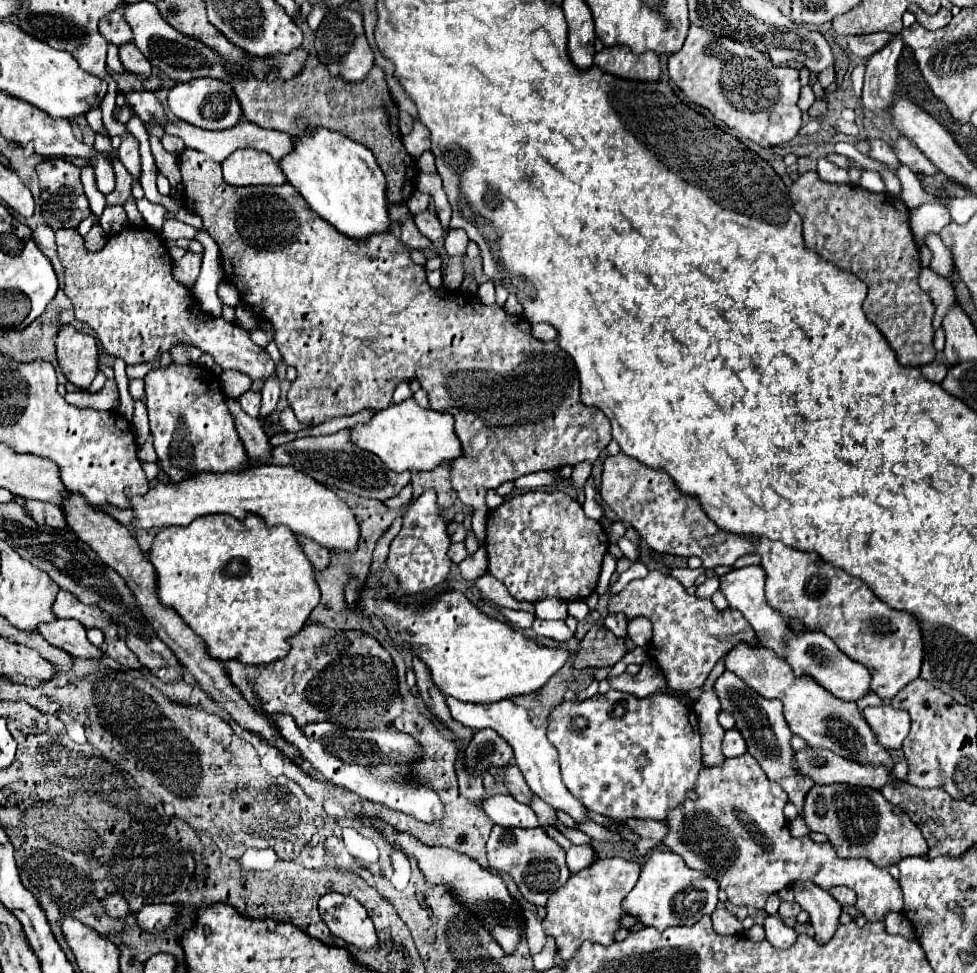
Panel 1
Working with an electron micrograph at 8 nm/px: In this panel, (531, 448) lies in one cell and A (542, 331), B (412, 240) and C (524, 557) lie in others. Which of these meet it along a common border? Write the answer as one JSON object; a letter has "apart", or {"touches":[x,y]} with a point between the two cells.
{"A":{"touches":[540,339]},"B":{"touches":[404,244]},"C":{"touches":[485,525]}}

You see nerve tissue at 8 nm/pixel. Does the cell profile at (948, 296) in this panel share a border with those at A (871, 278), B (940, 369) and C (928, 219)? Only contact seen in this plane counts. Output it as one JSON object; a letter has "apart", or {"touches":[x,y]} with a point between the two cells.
{"A":{"touches":[928,297]},"B":"apart","C":"apart"}

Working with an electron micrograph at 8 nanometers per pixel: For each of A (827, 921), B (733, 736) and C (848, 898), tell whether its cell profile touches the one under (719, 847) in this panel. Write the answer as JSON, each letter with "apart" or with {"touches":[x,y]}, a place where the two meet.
{"A":{"touches":[812,883]},"B":{"touches":[736,756]},"C":{"touches":[847,886]}}

